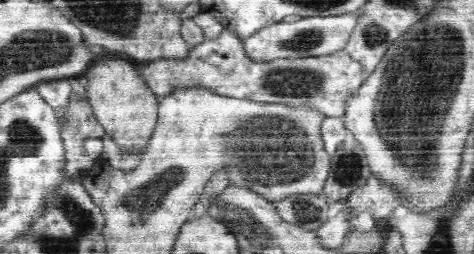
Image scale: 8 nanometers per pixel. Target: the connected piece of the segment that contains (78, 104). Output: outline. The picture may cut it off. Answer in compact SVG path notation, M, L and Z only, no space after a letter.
M77 94L68 96L64 112L57 120L64 145L63 171L72 175L91 167L93 160L89 159L83 143L88 137L101 138L104 135L103 126L94 116L91 104Z

